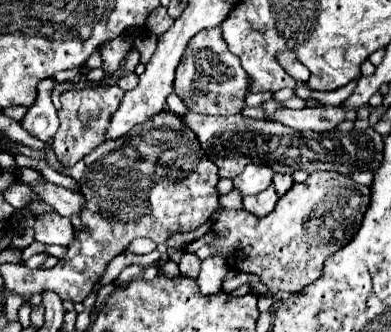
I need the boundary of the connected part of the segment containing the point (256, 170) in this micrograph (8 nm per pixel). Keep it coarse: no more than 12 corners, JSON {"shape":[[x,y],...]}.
{"shape":[[248,164],[234,178],[242,196],[258,194],[272,184],[274,172]]}

